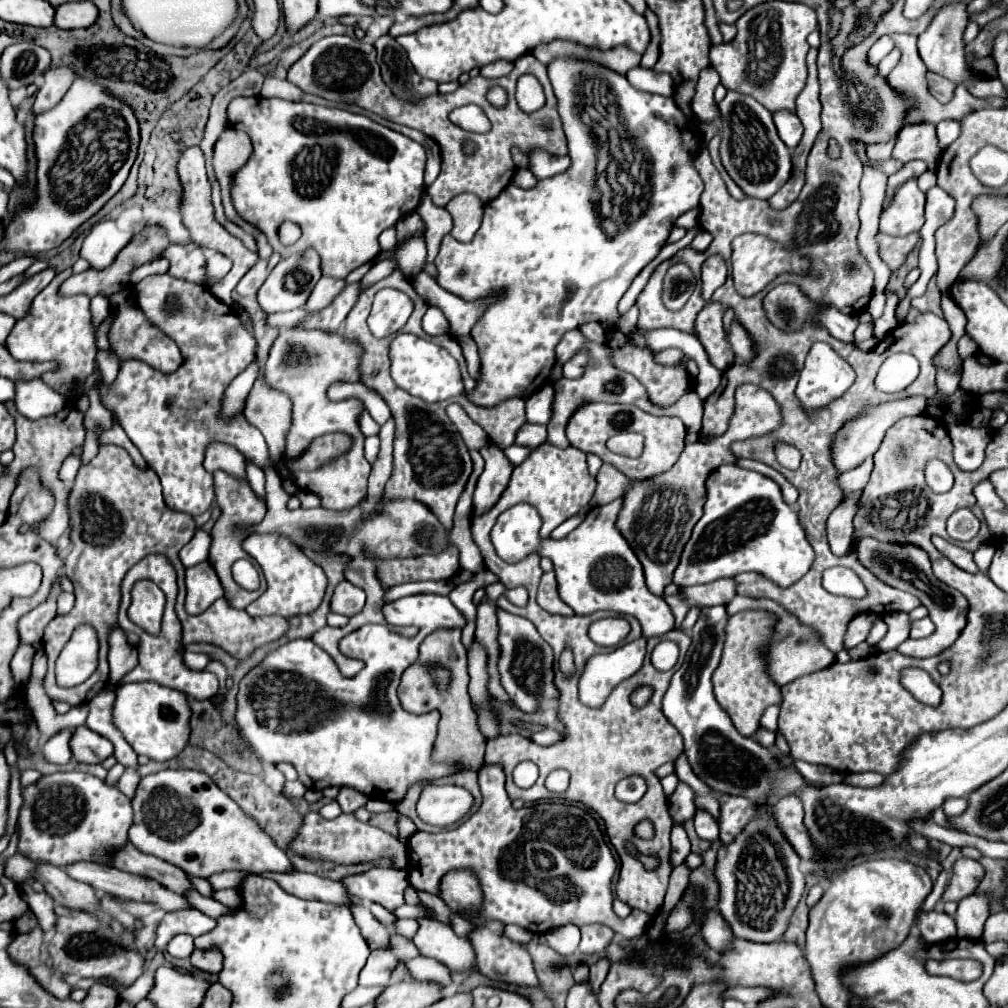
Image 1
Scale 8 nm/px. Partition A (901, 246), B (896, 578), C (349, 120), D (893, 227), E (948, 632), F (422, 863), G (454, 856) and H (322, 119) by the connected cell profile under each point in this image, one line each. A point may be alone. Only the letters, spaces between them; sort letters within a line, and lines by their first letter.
A
B E
C H
D
F G

